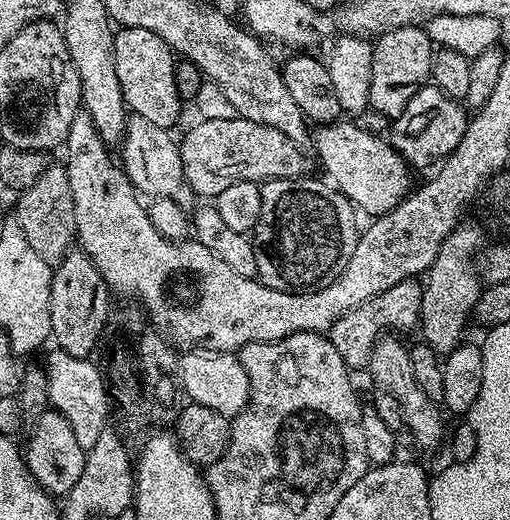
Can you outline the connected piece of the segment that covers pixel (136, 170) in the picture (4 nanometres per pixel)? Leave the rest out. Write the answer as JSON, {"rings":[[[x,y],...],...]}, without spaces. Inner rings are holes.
{"rings":[[[130,113],[125,120],[125,136],[119,143],[119,162],[133,187],[142,195],[170,198],[172,202],[189,208],[194,205],[195,195],[185,182],[181,148],[178,139],[173,136],[170,131],[159,128],[159,124],[151,124],[151,120],[143,120],[143,116]]]}

